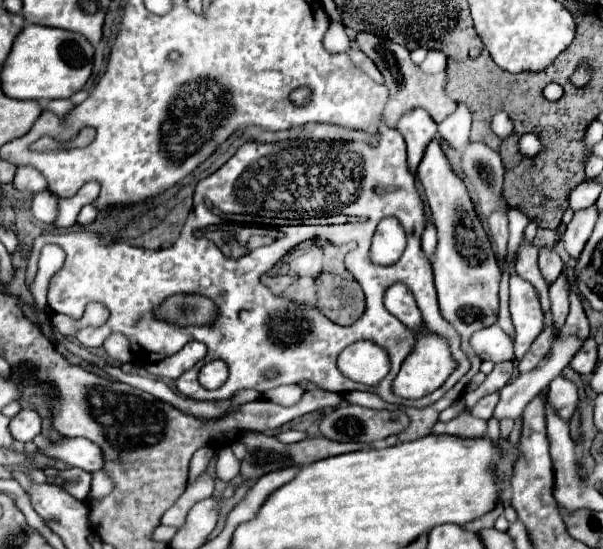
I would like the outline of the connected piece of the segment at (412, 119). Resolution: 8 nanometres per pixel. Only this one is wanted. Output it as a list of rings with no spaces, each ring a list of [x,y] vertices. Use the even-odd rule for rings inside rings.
[[[422,108],[404,112],[400,116],[400,120],[396,122],[396,130],[400,130],[400,134],[404,136],[404,140],[408,144],[408,164],[410,164],[412,172],[416,172],[418,162],[422,160],[426,142],[430,142],[430,138],[436,136],[436,128],[438,128],[438,124]]]

